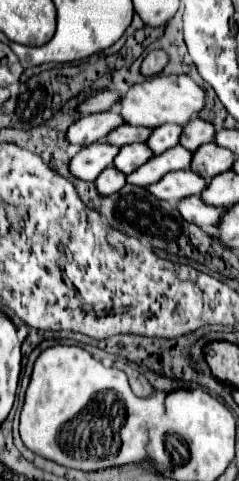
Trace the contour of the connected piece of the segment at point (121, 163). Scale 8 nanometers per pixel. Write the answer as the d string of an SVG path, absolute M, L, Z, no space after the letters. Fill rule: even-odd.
M126 144L120 148L120 152L114 158L114 166L122 174L134 172L140 164L144 164L148 158L152 158L152 150L146 144Z

